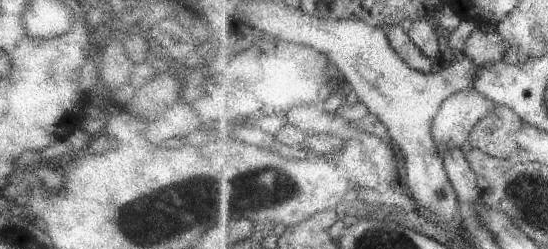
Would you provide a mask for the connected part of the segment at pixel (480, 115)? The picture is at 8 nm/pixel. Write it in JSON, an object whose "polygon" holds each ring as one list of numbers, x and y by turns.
{"polygon":[[475,87,451,95,432,121,433,137,440,153,450,147,463,148,475,127,498,111,498,107,496,101,488,99]]}

